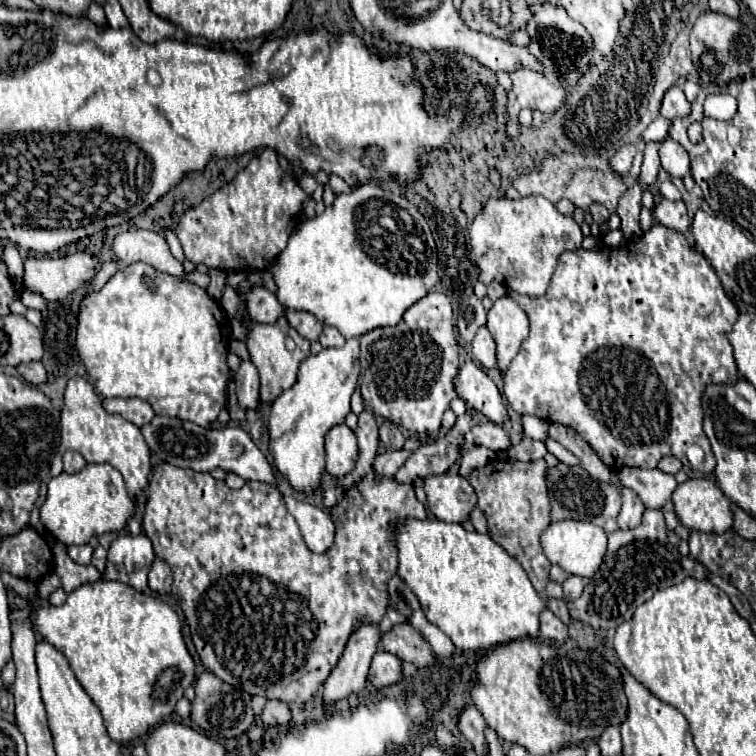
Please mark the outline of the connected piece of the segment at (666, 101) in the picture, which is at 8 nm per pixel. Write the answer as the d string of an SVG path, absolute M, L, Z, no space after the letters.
M672 86L668 88L668 92L662 98L662 106L660 106L660 116L674 120L674 118L682 118L684 114L688 114L690 110L690 102L686 100L684 92L680 86Z

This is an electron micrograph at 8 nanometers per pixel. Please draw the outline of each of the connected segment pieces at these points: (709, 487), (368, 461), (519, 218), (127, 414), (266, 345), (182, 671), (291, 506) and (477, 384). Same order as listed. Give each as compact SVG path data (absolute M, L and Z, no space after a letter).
M708 478L686 480L672 494L674 512L688 530L724 534L732 528L730 500Z
M364 410L358 416L358 428L356 428L356 436L358 436L358 448L360 448L360 456L356 460L356 468L344 476L340 480L342 488L352 486L352 482L356 482L356 478L362 478L370 468L372 468L372 460L376 456L378 450L378 426L374 420L374 414Z
M522 196L518 200L490 198L470 224L470 246L480 270L480 282L498 282L518 294L542 296L550 286L558 256L582 244L580 226L564 216L544 196Z
M104 398L102 406L104 406L106 412L120 414L122 418L136 424L138 428L144 422L150 422L152 416L154 416L152 406L148 406L148 402L144 402L140 398Z
M280 316L274 324L258 324L244 320L248 336L246 336L246 346L250 352L252 362L256 364L260 372L260 402L262 404L272 404L284 390L292 388L296 384L296 374L298 366L302 360L310 356L310 342L302 338L284 316Z
M98 580L76 588L62 606L40 608L34 614L34 624L40 636L54 644L68 658L78 682L100 708L106 730L118 744L128 744L146 734L146 730L160 720L166 720L184 688L194 682L194 660L182 636L182 622L176 610L154 594L138 592L132 586L116 580Z
M284 496L284 504L296 518L306 546L318 554L326 552L334 542L334 522L330 520L330 516L322 508L316 508L292 496Z
M472 360L460 362L458 374L454 376L454 388L470 408L484 414L488 420L496 424L508 420L506 406L502 404L496 384Z

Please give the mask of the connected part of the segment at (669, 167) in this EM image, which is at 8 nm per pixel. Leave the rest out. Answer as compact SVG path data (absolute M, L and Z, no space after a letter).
M666 136L660 144L660 164L662 168L670 174L670 176L676 176L676 178L682 178L686 176L686 172L690 172L690 160L688 160L688 152L678 144L674 142L670 136Z

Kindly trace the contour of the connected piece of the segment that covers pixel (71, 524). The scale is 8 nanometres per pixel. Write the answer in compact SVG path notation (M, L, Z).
M86 464L80 472L62 472L48 482L48 494L40 506L40 520L46 530L62 544L86 544L104 532L122 530L134 514L134 502L128 498L120 472L108 464Z

